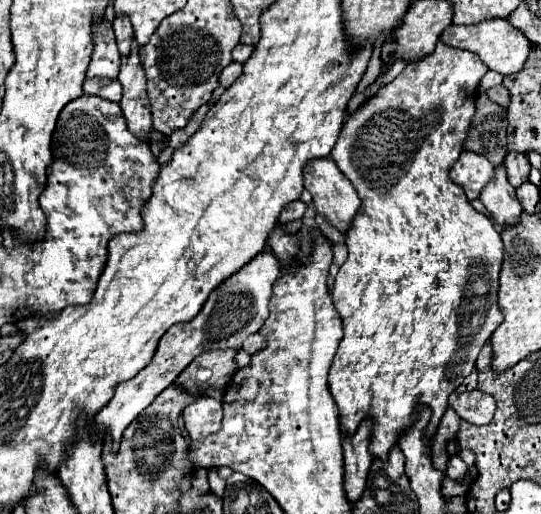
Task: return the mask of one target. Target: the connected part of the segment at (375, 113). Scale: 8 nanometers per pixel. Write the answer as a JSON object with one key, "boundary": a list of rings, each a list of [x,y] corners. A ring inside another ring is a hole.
{"boundary":[[[439,41],[431,55],[427,55],[425,59],[421,59],[417,63],[409,63],[395,81],[391,81],[389,85],[381,87],[375,97],[371,97],[363,107],[359,107],[353,115],[349,115],[349,119],[343,125],[343,131],[339,135],[339,141],[335,143],[335,147],[331,151],[331,159],[349,177],[349,181],[357,189],[357,193],[359,193],[363,203],[361,203],[361,209],[357,211],[351,227],[345,233],[349,257],[341,265],[341,269],[339,269],[337,277],[335,277],[333,291],[331,291],[333,305],[335,305],[337,313],[341,315],[343,333],[345,335],[343,335],[343,339],[339,343],[337,355],[335,355],[331,371],[329,371],[329,391],[331,391],[331,395],[333,395],[333,399],[335,399],[337,407],[339,407],[341,431],[343,433],[353,435],[363,419],[369,419],[373,423],[373,427],[371,427],[371,443],[369,443],[369,451],[371,451],[373,457],[387,457],[387,453],[397,445],[399,437],[405,433],[407,425],[413,425],[415,409],[419,409],[421,405],[431,409],[431,421],[427,425],[427,437],[433,437],[437,433],[439,421],[441,421],[443,413],[449,407],[449,403],[447,403],[449,395],[473,371],[481,347],[489,341],[493,331],[503,323],[503,315],[501,315],[501,311],[497,307],[499,271],[501,271],[501,263],[503,263],[503,241],[501,241],[501,235],[497,233],[497,229],[489,221],[489,217],[477,213],[471,207],[469,199],[465,197],[463,189],[449,179],[449,169],[457,161],[459,153],[463,151],[463,141],[467,137],[469,123],[471,123],[471,117],[475,113],[477,85],[479,85],[481,77],[487,71],[489,71],[487,65],[475,53],[453,49],[453,47],[443,45]]]}

